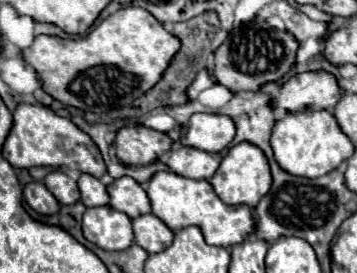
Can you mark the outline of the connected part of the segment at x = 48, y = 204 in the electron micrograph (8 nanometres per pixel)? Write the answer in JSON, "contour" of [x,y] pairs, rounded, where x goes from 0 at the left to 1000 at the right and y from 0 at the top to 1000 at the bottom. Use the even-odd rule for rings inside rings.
{"contour":[[[84,667],[84,674],[73,674],[67,681],[67,733],[106,784],[140,791],[140,784],[162,784],[168,777],[162,733],[134,703],[134,689],[118,667]]]}

